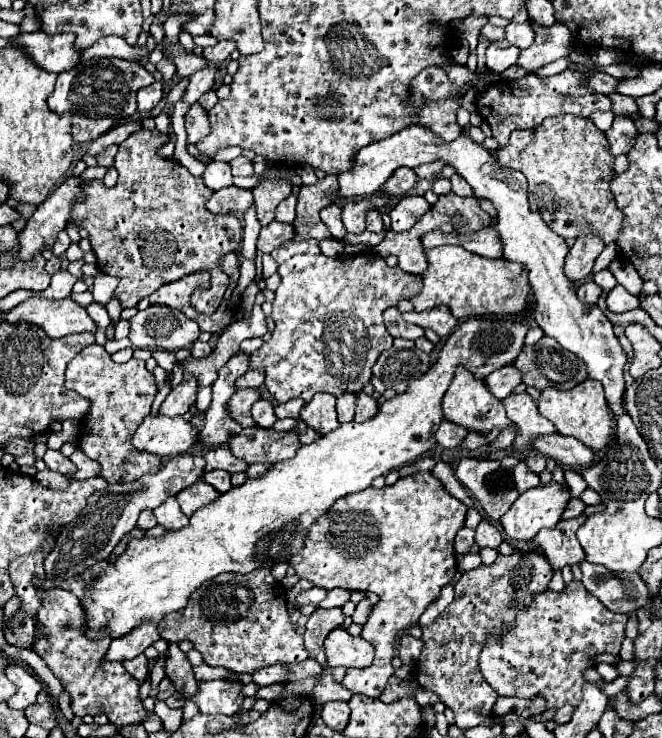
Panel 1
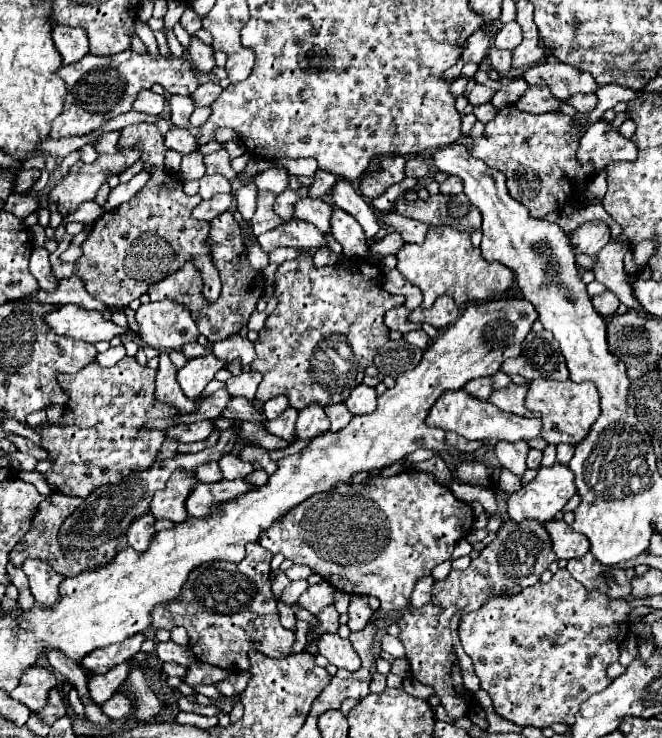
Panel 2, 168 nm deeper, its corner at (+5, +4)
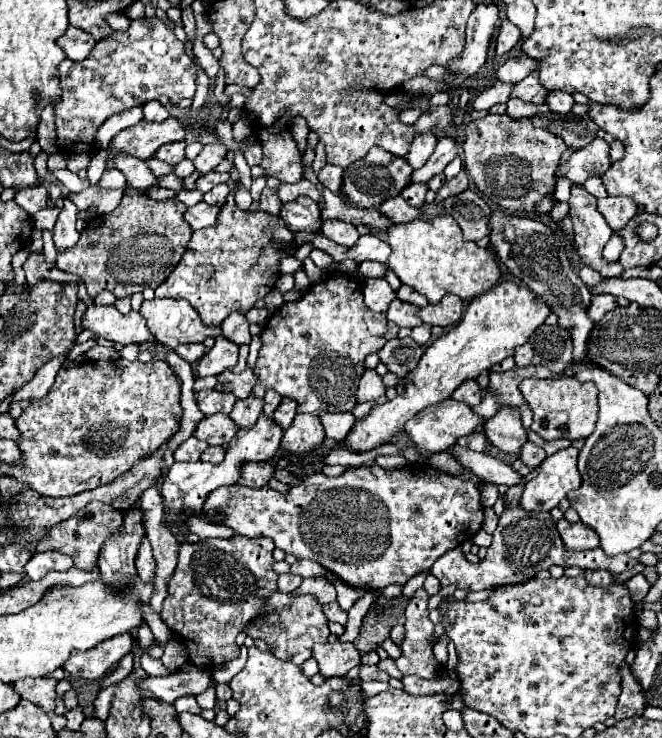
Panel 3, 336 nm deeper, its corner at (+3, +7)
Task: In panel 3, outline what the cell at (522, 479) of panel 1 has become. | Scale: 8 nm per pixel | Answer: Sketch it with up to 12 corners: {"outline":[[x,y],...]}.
{"outline":[[502,408],[484,432],[498,450],[518,454],[528,442],[520,410]]}

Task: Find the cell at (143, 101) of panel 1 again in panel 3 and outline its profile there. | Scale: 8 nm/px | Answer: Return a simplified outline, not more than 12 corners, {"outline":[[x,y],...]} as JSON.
{"outline":[[158,100],[142,106],[144,120],[164,122],[170,116]]}

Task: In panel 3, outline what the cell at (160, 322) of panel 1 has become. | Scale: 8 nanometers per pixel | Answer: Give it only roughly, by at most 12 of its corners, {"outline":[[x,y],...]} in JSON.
{"outline":[[144,300],[140,314],[168,350],[218,336],[188,300]]}

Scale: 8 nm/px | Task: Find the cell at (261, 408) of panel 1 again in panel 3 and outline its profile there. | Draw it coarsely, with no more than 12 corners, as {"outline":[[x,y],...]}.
{"outline":[[204,390],[196,394],[202,414],[230,414],[232,392]]}

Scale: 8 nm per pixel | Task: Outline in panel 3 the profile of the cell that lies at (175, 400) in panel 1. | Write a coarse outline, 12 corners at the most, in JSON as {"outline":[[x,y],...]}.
{"outline":[[222,336],[196,364],[196,378],[218,376],[238,362],[238,346]]}

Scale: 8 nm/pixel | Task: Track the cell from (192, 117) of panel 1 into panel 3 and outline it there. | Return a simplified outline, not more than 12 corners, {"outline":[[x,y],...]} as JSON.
{"outline":[[186,142],[164,144],[154,158],[168,164],[184,160]]}

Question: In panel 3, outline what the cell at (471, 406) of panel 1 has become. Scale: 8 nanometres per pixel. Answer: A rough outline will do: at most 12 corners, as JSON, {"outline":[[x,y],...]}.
{"outline":[[452,398],[408,420],[410,440],[444,452],[486,420]]}

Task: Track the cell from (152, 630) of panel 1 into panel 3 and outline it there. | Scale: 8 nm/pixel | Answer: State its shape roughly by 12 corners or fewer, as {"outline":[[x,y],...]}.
{"outline":[[114,636],[72,652],[64,670],[104,678],[132,650],[132,636]]}

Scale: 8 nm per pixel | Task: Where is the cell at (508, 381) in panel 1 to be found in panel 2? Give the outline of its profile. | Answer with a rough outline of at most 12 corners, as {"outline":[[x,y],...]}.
{"outline":[[492,377],[472,379],[466,393],[486,401],[492,395]]}

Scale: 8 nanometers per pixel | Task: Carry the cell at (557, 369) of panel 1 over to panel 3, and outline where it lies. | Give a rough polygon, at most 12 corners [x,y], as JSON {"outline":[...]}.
{"outline":[[542,324],[516,348],[520,368],[562,376],[572,362],[564,328]]}

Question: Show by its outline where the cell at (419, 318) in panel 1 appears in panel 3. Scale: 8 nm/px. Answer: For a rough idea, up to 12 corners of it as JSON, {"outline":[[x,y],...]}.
{"outline":[[446,294],[420,308],[430,326],[450,328],[462,318],[462,300]]}

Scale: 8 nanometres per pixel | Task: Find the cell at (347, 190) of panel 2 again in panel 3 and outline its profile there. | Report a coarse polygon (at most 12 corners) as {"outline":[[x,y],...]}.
{"outline":[[326,164],[318,174],[324,186],[346,200],[342,192],[344,168]]}

